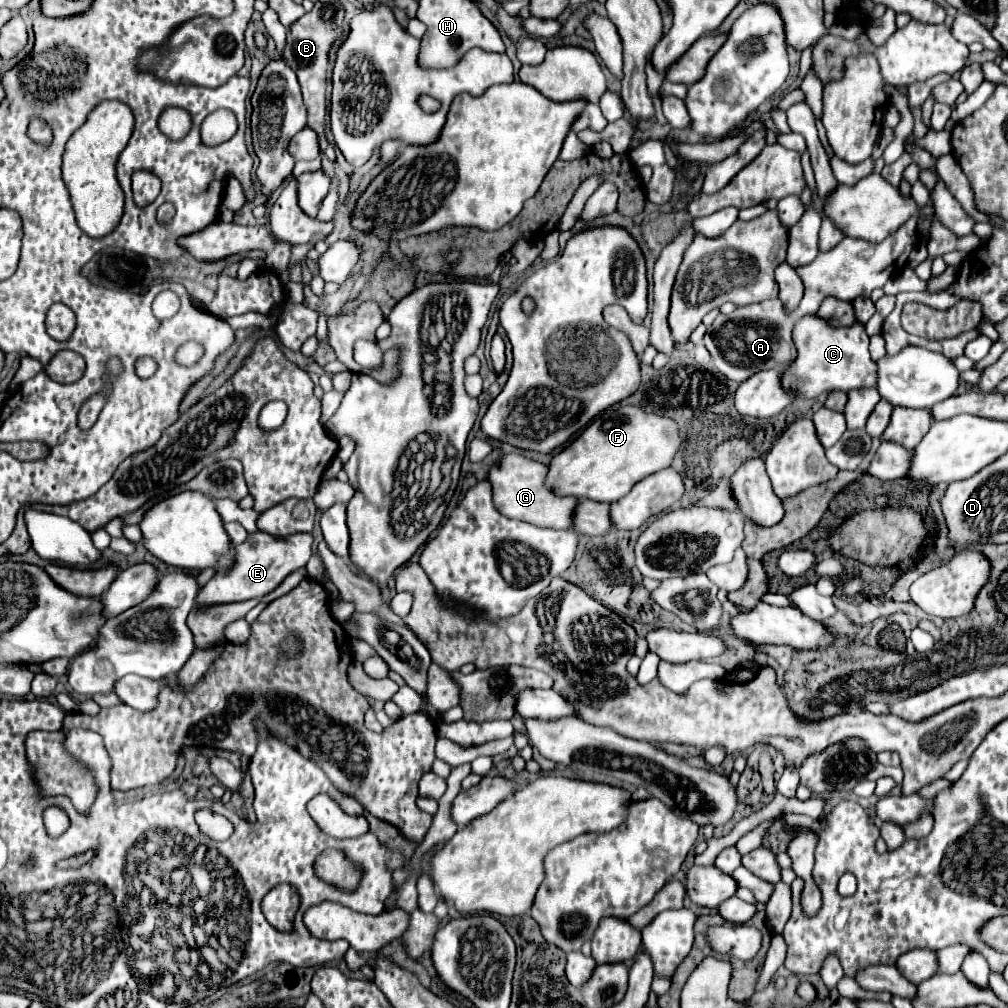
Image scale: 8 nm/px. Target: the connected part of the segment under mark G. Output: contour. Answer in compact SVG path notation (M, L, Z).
M508 454L500 460L500 466L490 470L488 480L492 482L494 488L494 506L498 508L498 512L502 512L506 518L516 518L516 520L524 520L524 522L532 522L532 524L540 524L540 526L548 526L548 528L572 528L574 524L574 508L578 506L578 498L570 498L570 496L556 496L554 492L550 492L550 488L546 488L544 480L546 480L546 472L548 466L542 462L534 462L530 458L524 458L522 454Z

